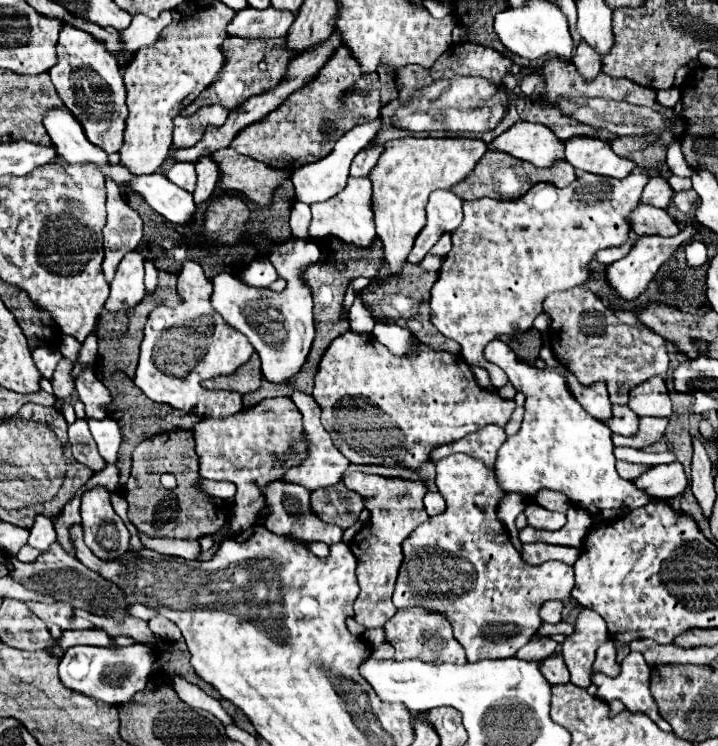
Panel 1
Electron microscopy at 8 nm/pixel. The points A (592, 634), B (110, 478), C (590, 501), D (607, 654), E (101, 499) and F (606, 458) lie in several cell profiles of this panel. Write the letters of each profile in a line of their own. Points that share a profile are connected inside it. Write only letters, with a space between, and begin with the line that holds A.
A
B
C F
D
E

